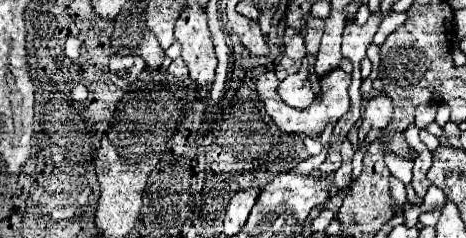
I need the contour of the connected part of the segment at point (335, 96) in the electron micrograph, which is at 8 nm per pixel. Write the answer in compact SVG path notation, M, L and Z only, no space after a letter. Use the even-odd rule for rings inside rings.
M272 63L272 71L264 71L264 73L260 73L260 75L256 77L256 89L254 89L254 87L236 87L236 93L232 93L230 87L224 87L226 93L222 95L222 99L224 99L226 103L246 103L248 99L258 99L258 97L260 97L260 101L262 101L264 107L266 107L266 113L274 119L274 123L278 125L278 129L288 131L288 133L306 133L308 137L320 137L320 133L326 129L326 125L328 125L330 121L338 121L338 119L348 111L348 107L350 107L350 99L348 99L350 75L344 73L342 69L334 69L332 73L328 73L328 75L322 77L322 95L316 97L314 105L310 105L308 109L302 109L302 111L296 111L296 109L288 107L288 105L280 99L280 95L278 95L278 91L276 91L278 85L279 81L276 79L276 75L274 75L274 63Z

